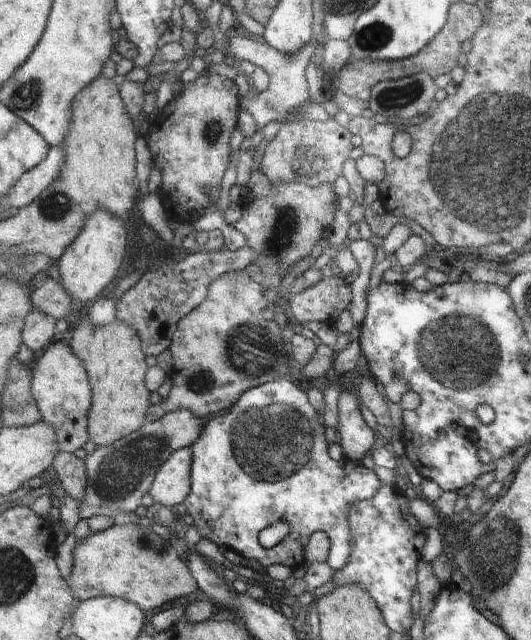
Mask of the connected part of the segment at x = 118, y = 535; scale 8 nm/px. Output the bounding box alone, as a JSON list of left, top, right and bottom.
[68,522,198,611]

